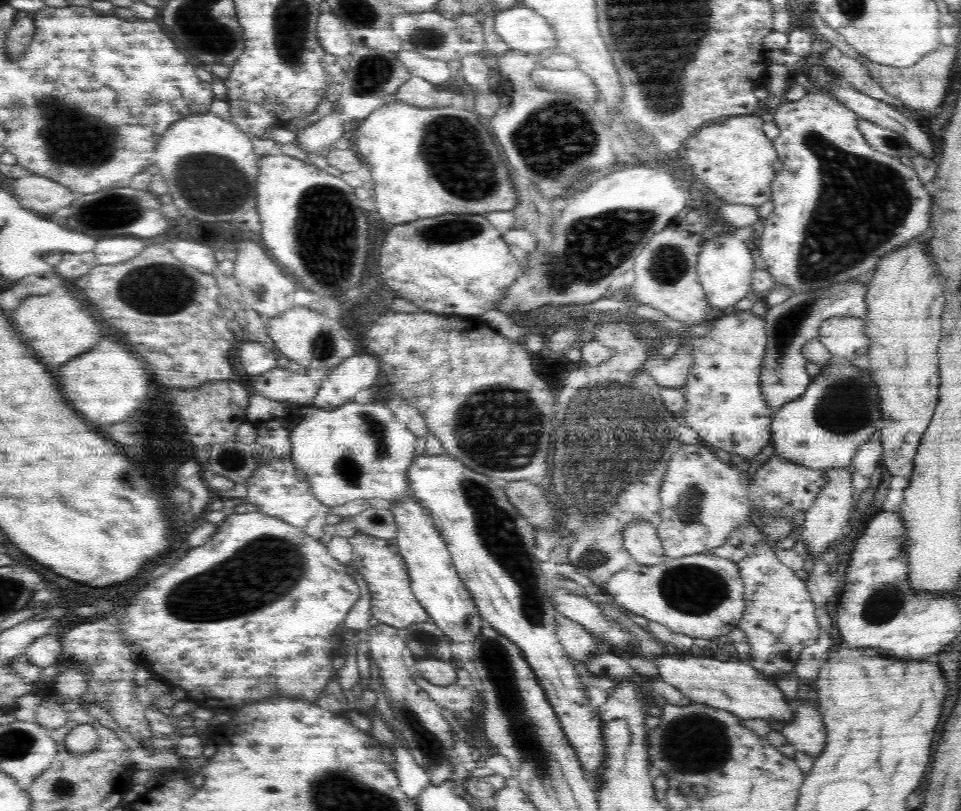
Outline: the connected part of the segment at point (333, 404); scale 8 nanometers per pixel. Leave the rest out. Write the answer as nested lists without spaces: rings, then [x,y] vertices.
[[[364,352],[355,353],[354,356],[346,358],[340,366],[332,369],[327,373],[321,374],[319,377],[319,389],[313,399],[313,405],[320,409],[332,410],[352,401],[355,394],[361,390],[369,388],[374,384],[379,373],[379,358],[375,354]]]

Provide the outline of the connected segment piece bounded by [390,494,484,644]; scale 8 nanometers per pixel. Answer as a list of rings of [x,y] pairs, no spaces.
[[[408,494],[408,498],[402,498],[396,504],[392,504],[390,510],[394,513],[398,525],[395,539],[399,553],[406,563],[415,599],[424,607],[429,620],[449,638],[452,644],[458,642],[474,644],[476,638],[480,636],[484,620],[470,591],[459,577],[448,547],[436,530],[428,509],[424,508],[413,495]]]

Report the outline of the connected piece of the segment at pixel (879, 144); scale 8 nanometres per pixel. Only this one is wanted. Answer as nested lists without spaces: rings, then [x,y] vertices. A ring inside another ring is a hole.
[[[864,119],[859,120],[858,130],[863,134],[868,144],[882,154],[899,159],[911,153],[910,145],[904,135],[896,131]]]

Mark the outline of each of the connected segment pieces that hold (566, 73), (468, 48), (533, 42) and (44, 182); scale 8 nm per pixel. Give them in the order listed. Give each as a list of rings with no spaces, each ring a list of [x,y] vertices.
[[[538,65],[530,77],[538,88],[546,88],[554,92],[570,92],[580,98],[586,98],[588,102],[594,102],[598,94],[598,88],[592,78],[577,68],[552,69]]]
[[[436,9],[416,13],[397,11],[391,25],[396,36],[402,41],[404,50],[417,51],[418,54],[432,60],[460,61],[468,54],[487,52],[482,23],[476,21],[474,17],[474,15],[466,13],[462,13],[456,18],[444,17],[437,13]]]
[[[516,3],[511,8],[498,12],[494,17],[494,30],[506,42],[510,50],[519,50],[521,53],[530,56],[534,54],[547,55],[555,51],[555,34],[548,21],[533,8],[522,3]]]
[[[32,174],[16,180],[14,182],[14,195],[20,200],[20,204],[24,208],[30,208],[34,212],[44,212],[44,214],[50,214],[50,212],[56,212],[56,210],[60,210],[64,206],[70,206],[74,200],[78,200],[82,196],[82,194],[52,180],[51,177],[38,174]]]

